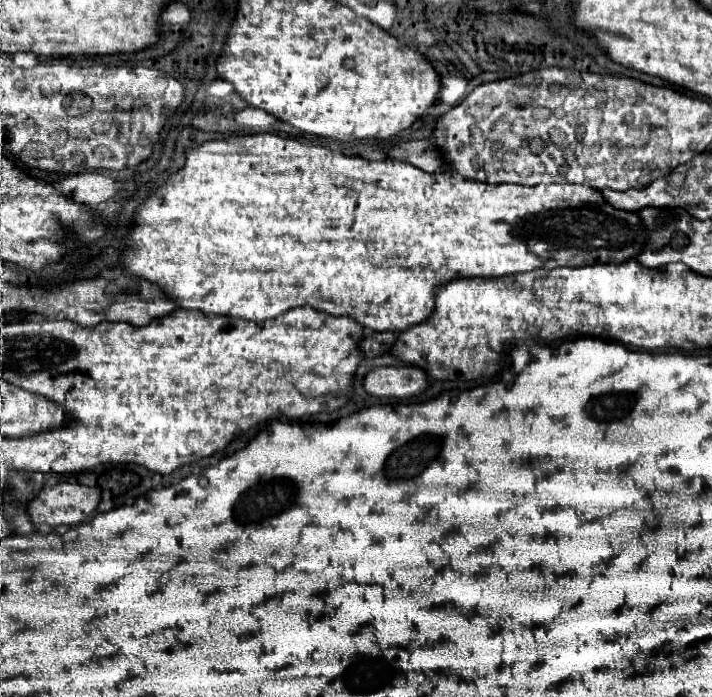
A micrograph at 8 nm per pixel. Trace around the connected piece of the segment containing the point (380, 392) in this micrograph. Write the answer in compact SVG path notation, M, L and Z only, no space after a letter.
M410 365L376 367L364 377L364 389L368 395L388 399L406 399L418 395L426 389L426 385L426 373Z

